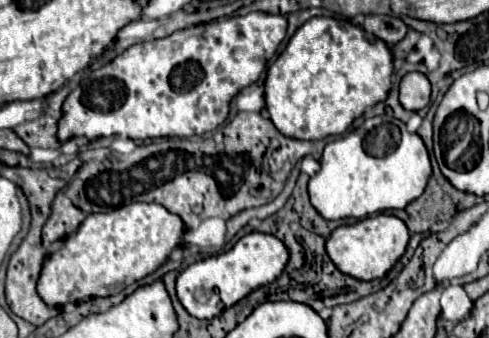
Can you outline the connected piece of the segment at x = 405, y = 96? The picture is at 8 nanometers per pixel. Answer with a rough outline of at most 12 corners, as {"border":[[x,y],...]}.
{"border":[[422,72],[400,82],[400,104],[422,110],[430,102],[430,82]]}

